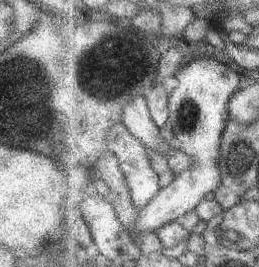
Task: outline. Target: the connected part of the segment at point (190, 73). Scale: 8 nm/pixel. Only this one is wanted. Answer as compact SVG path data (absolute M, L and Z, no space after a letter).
M200 57L184 64L175 74L178 84L170 93L168 124L174 131L174 144L193 158L193 165L173 177L172 182L160 188L138 215L138 234L156 232L195 210L201 200L209 198L223 181L219 169L219 154L223 130L229 121L228 103L240 88L240 70L230 68L214 57Z

